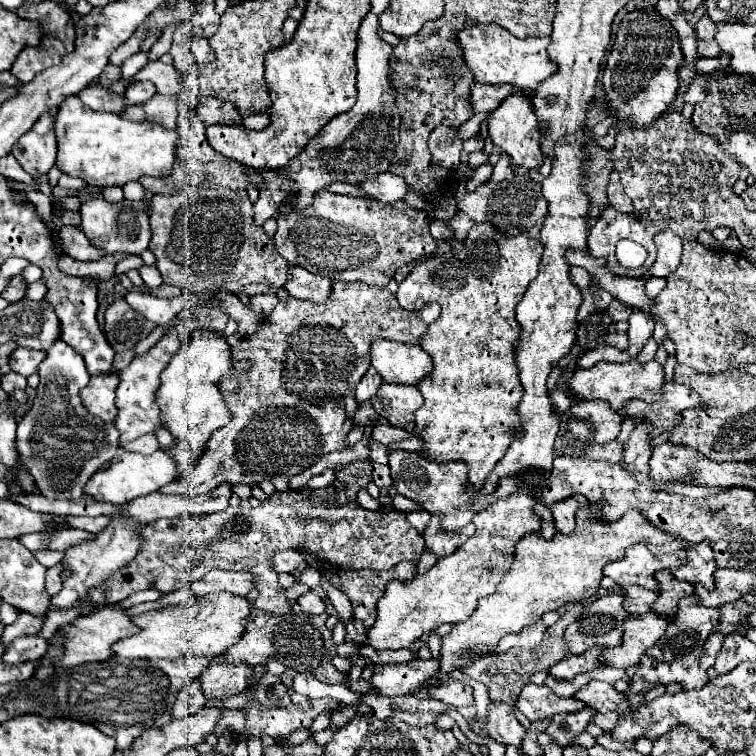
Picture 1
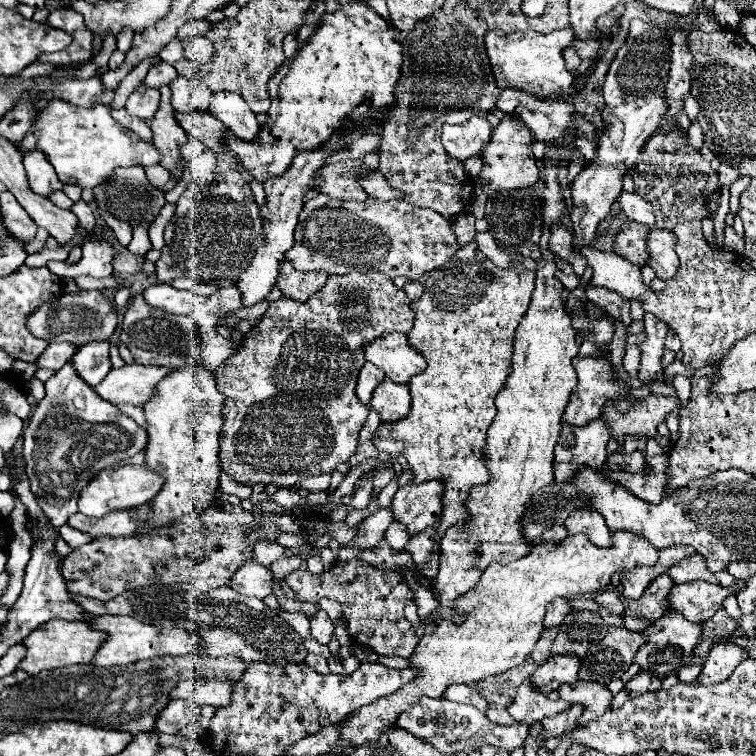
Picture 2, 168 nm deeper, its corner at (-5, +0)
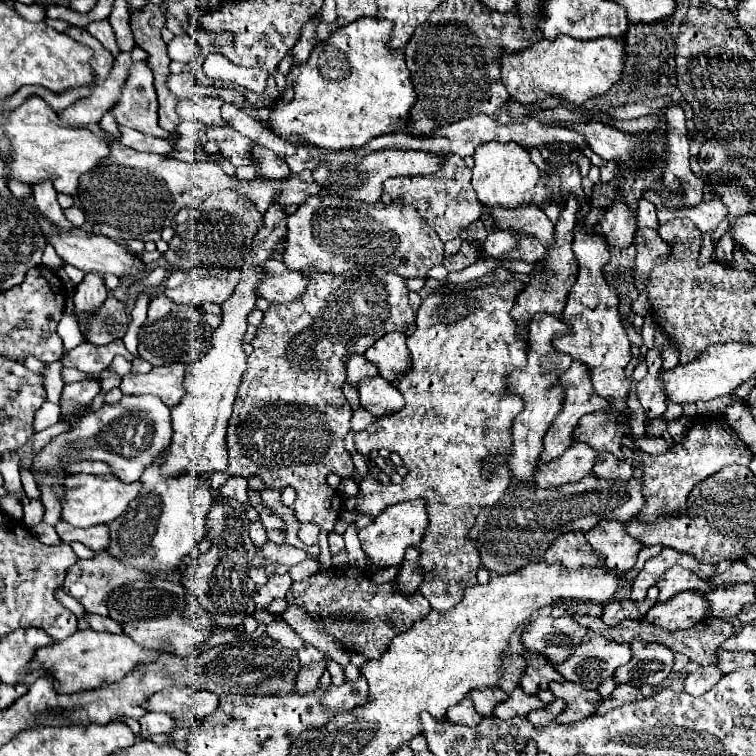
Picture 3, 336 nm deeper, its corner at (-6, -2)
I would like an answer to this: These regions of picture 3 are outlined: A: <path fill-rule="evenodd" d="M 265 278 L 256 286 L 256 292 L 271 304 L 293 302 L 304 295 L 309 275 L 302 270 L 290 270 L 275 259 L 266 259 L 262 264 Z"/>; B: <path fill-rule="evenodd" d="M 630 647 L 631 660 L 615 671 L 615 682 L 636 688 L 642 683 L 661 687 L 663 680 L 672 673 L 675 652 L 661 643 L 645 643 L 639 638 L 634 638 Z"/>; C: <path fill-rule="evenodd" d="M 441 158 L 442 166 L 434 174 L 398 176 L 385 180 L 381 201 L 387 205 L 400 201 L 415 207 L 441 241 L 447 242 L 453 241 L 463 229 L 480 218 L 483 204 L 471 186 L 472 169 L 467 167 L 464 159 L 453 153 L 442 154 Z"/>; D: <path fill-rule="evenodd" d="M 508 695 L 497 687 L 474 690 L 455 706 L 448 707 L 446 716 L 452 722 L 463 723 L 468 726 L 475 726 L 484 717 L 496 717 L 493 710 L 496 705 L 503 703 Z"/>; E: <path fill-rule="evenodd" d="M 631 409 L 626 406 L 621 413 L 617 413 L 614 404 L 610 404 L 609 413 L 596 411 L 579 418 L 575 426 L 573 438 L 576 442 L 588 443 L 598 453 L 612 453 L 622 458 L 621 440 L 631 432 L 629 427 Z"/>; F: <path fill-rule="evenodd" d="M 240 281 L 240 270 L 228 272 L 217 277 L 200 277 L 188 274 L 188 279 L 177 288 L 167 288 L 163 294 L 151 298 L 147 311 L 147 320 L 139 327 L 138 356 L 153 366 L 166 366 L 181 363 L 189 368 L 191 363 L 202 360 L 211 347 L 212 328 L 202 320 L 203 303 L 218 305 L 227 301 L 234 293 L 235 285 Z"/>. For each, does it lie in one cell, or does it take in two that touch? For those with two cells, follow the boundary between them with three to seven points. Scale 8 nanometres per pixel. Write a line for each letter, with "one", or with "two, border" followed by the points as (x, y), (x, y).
A: one
B: one
C: one
D: two, border (468, 695), (474, 708), (483, 717)
E: one
F: two, border (163, 294), (177, 303), (188, 304), (201, 310)

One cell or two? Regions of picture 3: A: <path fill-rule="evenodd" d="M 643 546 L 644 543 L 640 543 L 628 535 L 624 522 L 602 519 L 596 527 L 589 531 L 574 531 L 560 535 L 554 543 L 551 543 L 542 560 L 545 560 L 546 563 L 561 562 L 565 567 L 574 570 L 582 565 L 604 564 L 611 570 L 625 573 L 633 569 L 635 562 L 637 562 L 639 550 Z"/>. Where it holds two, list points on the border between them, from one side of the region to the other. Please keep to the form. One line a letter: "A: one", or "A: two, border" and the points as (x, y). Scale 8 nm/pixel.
A: two, border (583, 532), (582, 537), (602, 563)

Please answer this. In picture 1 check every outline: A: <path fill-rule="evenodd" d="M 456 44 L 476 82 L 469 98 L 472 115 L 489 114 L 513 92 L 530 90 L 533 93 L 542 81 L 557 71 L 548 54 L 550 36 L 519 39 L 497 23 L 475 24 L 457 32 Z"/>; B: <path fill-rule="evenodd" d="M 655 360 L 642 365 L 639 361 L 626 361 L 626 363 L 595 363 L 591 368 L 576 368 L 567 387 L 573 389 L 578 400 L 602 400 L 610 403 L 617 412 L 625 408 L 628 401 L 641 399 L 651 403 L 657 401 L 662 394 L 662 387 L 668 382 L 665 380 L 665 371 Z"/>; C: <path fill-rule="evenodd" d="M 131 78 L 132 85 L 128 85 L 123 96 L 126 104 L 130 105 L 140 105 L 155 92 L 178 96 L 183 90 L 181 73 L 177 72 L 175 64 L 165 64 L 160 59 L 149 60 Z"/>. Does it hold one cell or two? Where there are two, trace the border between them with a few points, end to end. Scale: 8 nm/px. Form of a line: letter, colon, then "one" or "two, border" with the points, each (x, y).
A: two, border (476, 82), (489, 84), (510, 83), (517, 90)
B: one
C: two, border (132, 82), (150, 80), (156, 91)

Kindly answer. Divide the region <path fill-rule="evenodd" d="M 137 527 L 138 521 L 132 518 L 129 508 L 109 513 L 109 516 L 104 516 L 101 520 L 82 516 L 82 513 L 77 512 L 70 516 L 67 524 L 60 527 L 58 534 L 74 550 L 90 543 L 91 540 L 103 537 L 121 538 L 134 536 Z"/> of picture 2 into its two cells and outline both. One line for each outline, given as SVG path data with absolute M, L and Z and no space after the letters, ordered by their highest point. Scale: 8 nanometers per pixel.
M129 508L119 512L109 513L101 520L95 520L82 516L82 513L73 513L68 519L68 526L87 534L91 540L101 539L103 537L121 538L135 535L135 529L138 527L138 521L132 518Z
M68 524L62 525L58 534L60 534L62 538L68 542L68 545L72 547L72 550L80 548L80 546L90 543L91 541L91 538L87 536L87 534L71 528Z

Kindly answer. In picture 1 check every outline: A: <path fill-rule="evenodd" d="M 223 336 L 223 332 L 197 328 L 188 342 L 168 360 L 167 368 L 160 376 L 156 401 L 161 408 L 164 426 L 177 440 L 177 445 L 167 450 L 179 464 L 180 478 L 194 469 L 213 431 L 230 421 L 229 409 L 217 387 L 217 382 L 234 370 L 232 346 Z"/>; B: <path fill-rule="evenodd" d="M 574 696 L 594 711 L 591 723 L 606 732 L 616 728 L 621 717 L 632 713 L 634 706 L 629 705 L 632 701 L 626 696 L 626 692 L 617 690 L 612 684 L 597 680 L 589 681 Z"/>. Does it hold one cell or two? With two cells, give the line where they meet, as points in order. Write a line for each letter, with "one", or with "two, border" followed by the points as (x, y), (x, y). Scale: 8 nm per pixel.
A: one
B: one

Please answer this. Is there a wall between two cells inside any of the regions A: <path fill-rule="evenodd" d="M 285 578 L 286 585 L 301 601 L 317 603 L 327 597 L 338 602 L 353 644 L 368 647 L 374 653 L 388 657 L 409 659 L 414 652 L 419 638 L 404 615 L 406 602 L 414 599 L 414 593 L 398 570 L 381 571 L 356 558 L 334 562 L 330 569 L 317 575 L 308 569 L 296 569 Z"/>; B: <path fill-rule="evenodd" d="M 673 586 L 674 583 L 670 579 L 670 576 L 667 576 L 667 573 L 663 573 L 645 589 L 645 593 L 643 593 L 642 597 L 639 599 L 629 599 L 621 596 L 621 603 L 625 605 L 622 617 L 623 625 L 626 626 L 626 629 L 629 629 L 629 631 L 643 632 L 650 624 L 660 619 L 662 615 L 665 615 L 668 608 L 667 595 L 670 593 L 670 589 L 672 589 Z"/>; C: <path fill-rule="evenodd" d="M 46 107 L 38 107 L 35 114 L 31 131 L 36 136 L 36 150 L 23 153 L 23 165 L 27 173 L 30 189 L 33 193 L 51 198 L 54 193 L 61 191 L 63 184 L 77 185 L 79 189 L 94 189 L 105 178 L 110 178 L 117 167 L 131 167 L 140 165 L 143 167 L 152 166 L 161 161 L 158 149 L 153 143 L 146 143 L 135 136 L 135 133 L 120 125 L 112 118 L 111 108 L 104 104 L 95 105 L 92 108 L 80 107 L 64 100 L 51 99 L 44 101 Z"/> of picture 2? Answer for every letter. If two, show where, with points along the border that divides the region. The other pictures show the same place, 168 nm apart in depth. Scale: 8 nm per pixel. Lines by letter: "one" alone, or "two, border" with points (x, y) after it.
A: one
B: one
C: two, border (36, 150), (45, 157), (57, 178), (63, 183)

